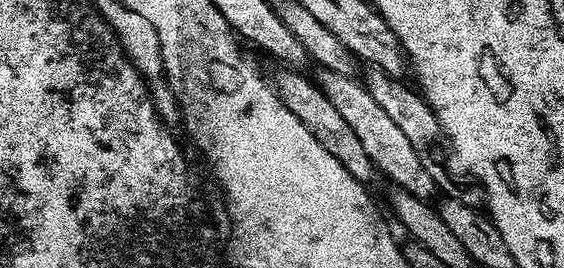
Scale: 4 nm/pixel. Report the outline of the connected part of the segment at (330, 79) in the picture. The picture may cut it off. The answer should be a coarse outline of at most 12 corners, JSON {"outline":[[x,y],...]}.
{"outline":[[321,71],[375,169],[422,200],[437,186],[357,77]]}

